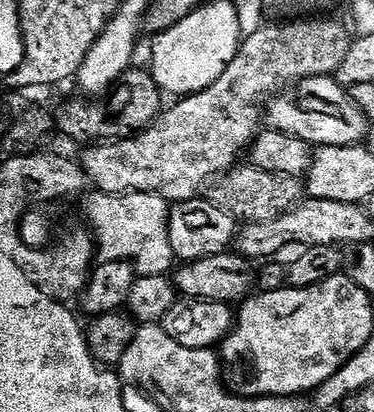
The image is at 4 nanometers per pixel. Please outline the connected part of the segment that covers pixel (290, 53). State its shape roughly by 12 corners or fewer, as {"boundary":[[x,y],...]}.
{"boundary":[[329,19],[248,34],[211,88],[143,133],[90,144],[103,193],[194,200],[262,132],[263,106],[328,77]]}

